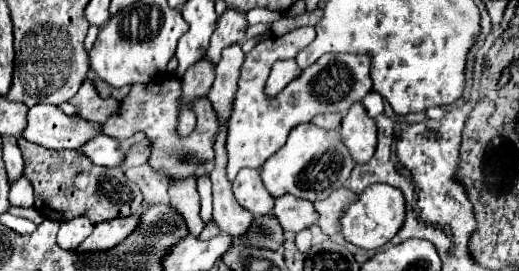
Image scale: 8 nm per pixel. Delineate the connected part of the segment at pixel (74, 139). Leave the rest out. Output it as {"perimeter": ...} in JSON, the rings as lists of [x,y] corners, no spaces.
{"perimeter":[[[35,105],[27,111],[27,127],[21,137],[47,149],[77,149],[83,141],[101,135],[95,125],[99,123],[67,117],[59,107]]]}

